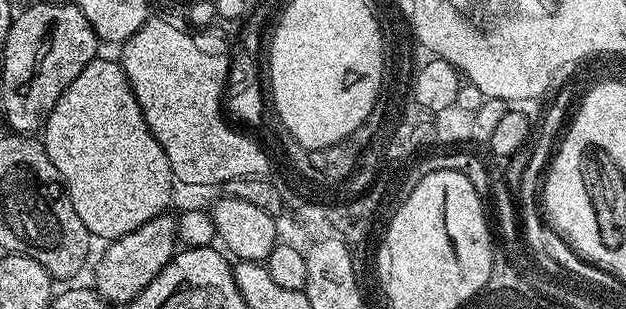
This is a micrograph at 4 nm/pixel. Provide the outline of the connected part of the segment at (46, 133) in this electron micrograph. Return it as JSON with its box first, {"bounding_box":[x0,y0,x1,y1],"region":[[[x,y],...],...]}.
{"bounding_box":[41,57,173,241],"region":[[[97,57],[61,93],[41,127],[41,142],[49,153],[49,161],[57,169],[77,217],[96,240],[110,241],[133,233],[153,217],[164,214],[171,203],[173,178],[169,157],[153,137],[143,116],[141,105],[133,93],[122,62]]]}

